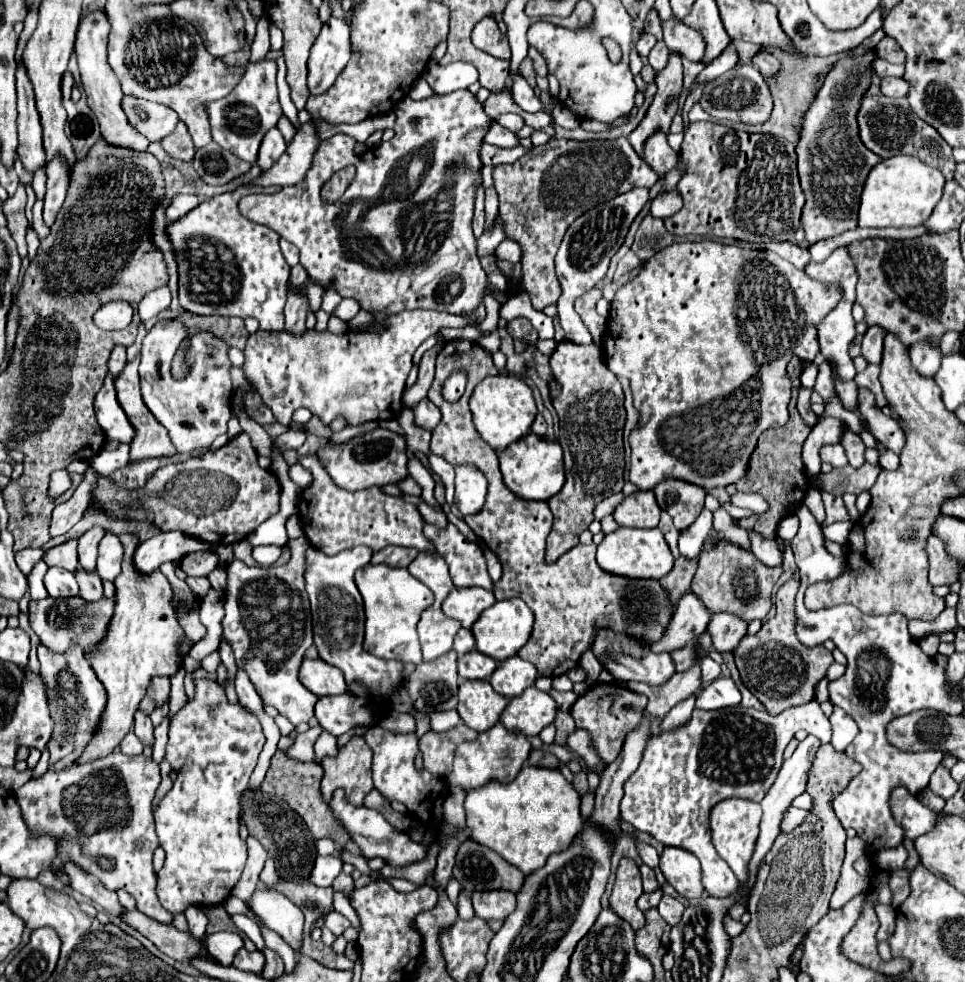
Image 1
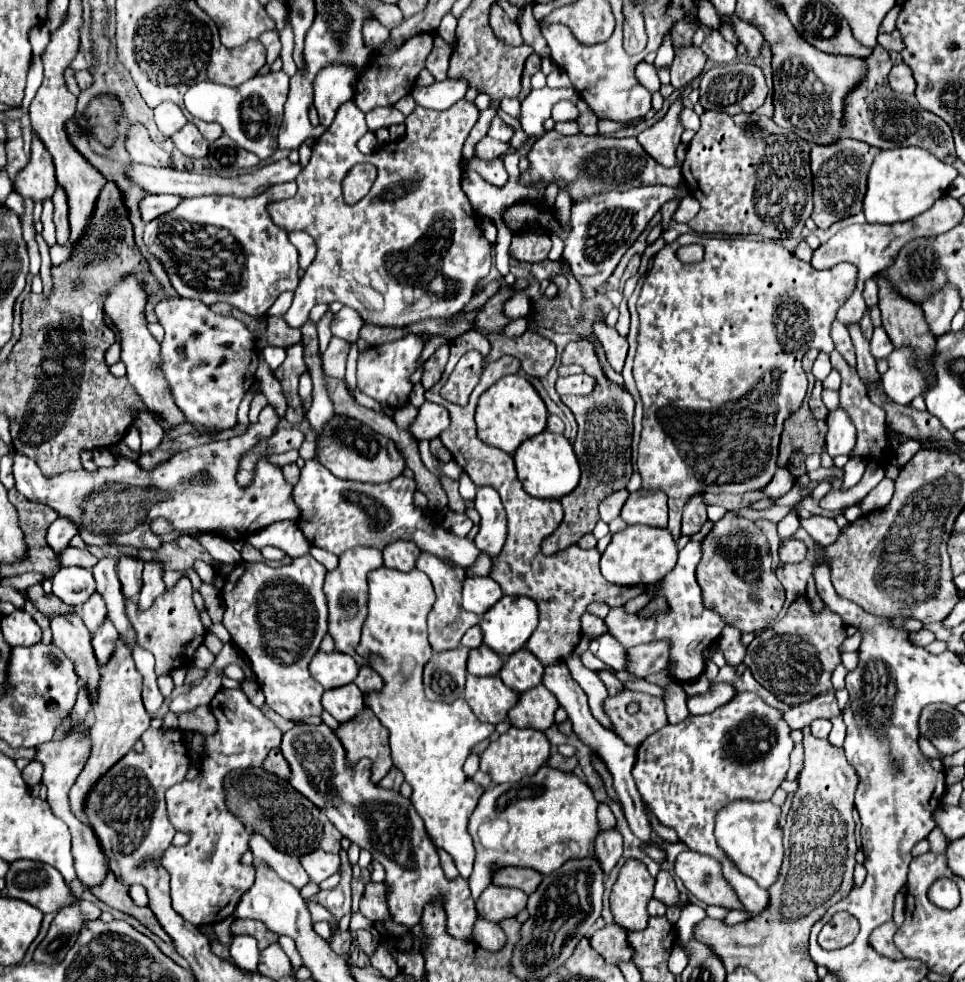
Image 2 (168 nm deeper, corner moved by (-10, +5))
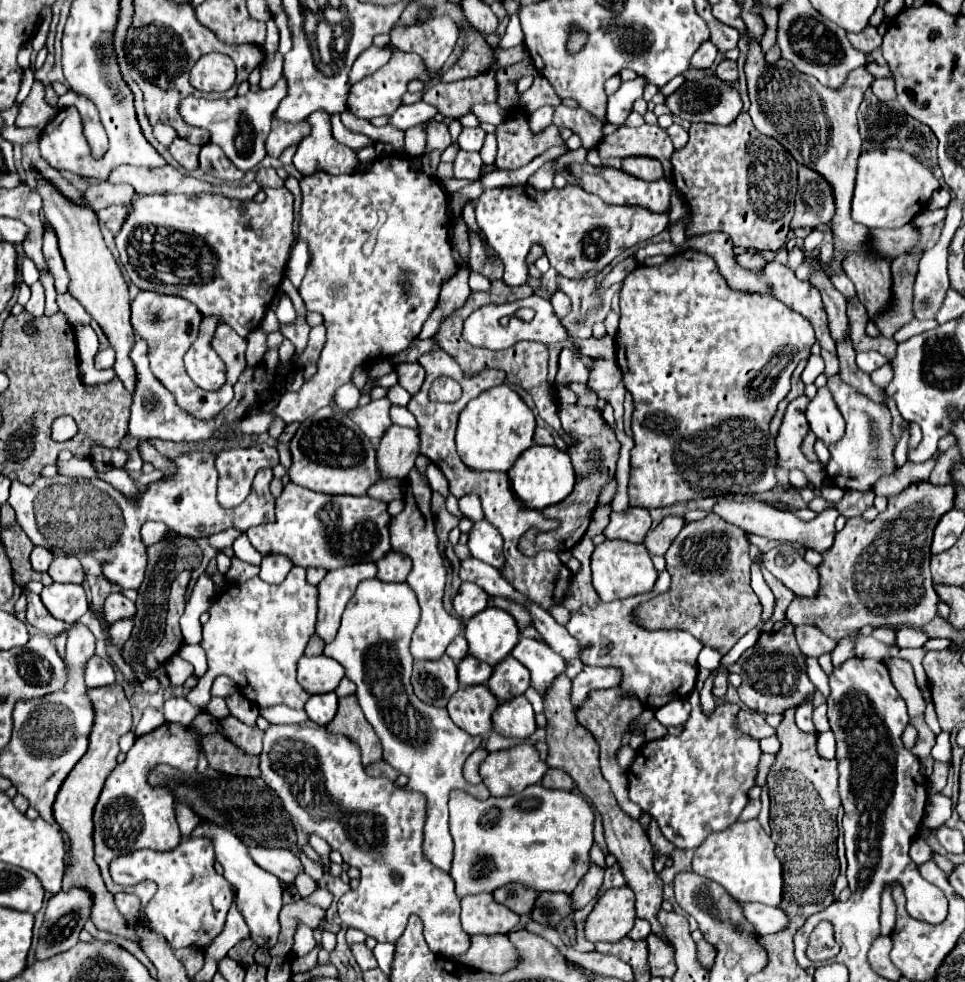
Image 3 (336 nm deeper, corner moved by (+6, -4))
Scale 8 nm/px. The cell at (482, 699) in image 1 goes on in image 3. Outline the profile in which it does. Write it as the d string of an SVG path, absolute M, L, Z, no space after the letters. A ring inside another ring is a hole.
M486 684L460 686L448 702L452 722L468 734L488 734L492 730L490 716L496 708L498 700Z

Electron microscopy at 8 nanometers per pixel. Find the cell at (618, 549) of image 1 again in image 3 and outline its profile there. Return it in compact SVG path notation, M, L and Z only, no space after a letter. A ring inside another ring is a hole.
M604 540L592 552L592 586L602 602L646 594L652 590L656 578L658 570L654 568L644 544L630 544L626 540Z

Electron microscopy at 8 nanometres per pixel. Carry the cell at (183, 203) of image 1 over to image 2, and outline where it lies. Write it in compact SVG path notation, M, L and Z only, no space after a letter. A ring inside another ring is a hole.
M148 195L146 199L140 201L140 217L144 223L160 217L160 213L164 213L166 209L176 207L182 201L182 197L178 195Z

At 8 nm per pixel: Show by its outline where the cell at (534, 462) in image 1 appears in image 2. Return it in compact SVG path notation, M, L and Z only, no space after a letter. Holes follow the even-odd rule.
M542 431L540 435L524 441L524 445L514 453L514 463L526 493L538 499L560 499L572 493L580 481L580 465L572 443L564 435L554 435L550 431Z

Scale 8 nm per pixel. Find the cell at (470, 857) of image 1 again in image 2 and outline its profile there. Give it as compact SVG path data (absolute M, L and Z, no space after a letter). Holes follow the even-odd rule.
M508 867L508 869L500 869L494 877L496 885L504 885L504 887L516 887L522 889L526 895L534 893L538 889L542 881L542 875L538 871L532 869L524 869L524 867Z

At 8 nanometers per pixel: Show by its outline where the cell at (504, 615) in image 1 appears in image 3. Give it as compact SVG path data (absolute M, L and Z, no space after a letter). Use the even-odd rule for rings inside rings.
M488 606L480 614L466 622L464 636L470 646L470 654L480 662L496 666L502 662L518 642L518 626L512 614Z

